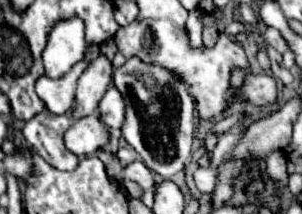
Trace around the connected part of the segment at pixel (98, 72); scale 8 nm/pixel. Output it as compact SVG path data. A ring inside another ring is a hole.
M100 54L96 60L92 60L82 76L78 78L78 92L76 92L76 104L74 104L74 118L90 116L98 108L98 100L102 100L106 88L112 82L112 64L110 60Z

